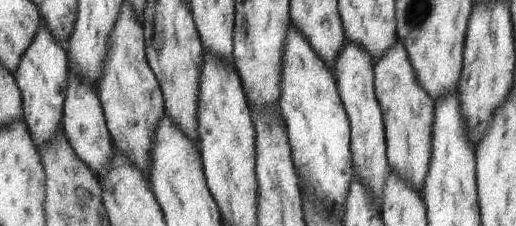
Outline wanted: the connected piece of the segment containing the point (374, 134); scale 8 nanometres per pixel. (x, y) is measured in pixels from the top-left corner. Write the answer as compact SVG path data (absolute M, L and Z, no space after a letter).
M345 39L345 47L342 47L342 54L338 55L336 61L335 75L342 102L350 119L353 164L356 165L360 179L366 183L366 187L370 187L370 191L374 191L374 195L378 197L378 205L382 206L382 191L386 186L386 179L389 179L391 168L387 152L385 116L375 87L375 65L372 53L366 47Z

